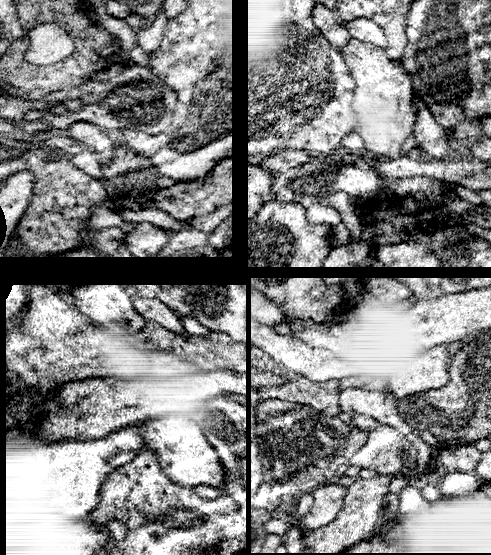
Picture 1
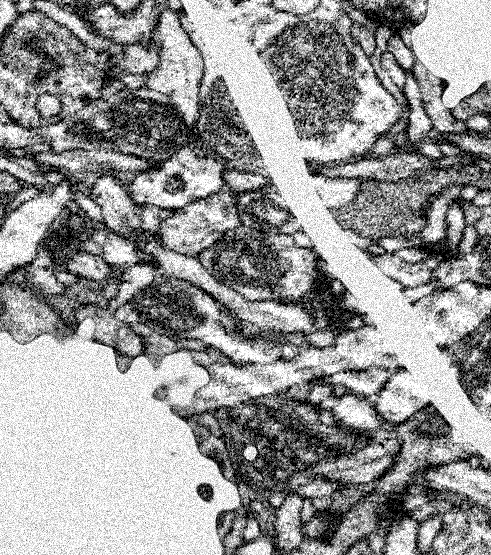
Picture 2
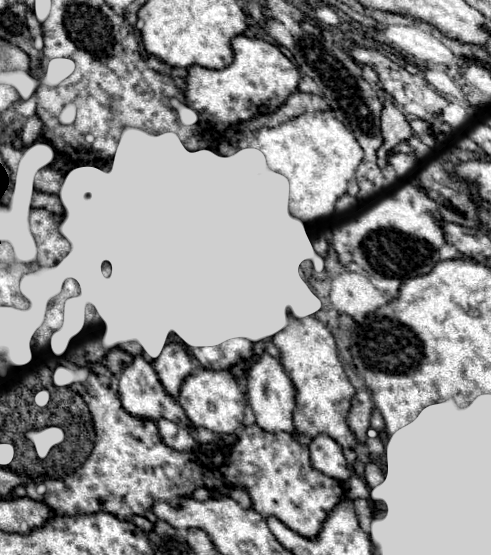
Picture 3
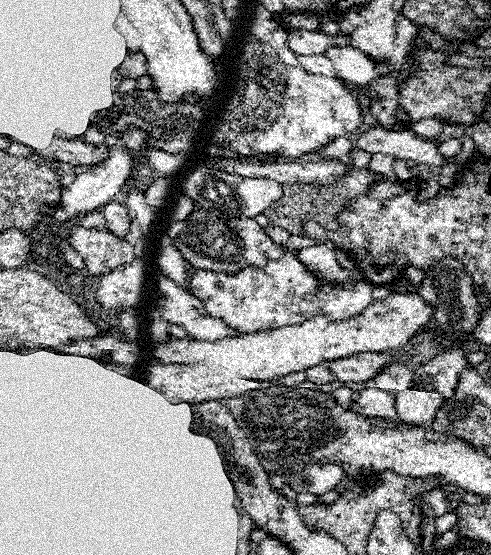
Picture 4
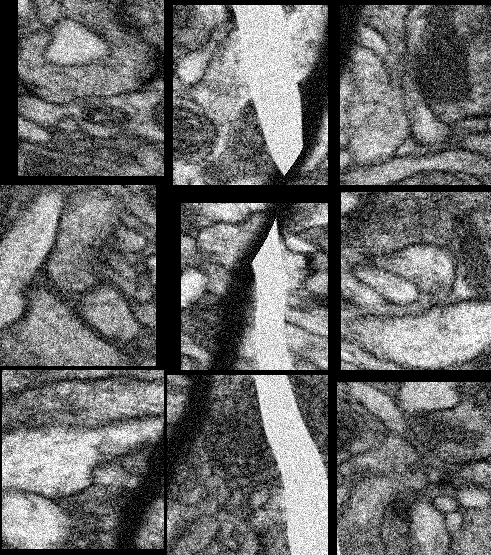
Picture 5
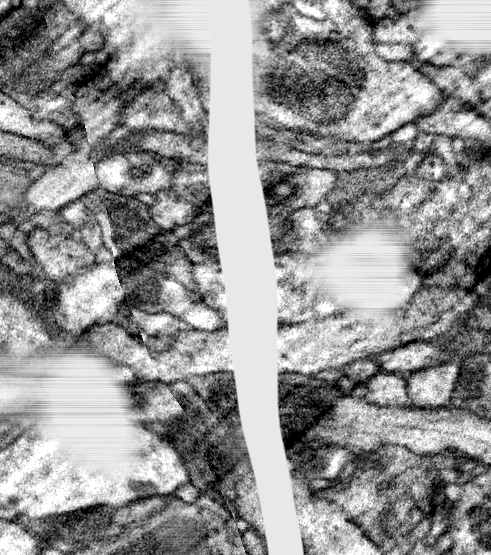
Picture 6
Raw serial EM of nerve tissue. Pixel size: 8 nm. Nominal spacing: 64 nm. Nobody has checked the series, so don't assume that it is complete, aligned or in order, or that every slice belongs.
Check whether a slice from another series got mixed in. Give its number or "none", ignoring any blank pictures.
3

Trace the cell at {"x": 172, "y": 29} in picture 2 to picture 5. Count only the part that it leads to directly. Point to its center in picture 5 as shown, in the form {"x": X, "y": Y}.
{"x": 158, "y": 85}

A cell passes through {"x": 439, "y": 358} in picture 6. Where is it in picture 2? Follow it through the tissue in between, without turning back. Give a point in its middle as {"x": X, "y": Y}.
{"x": 371, "y": 381}

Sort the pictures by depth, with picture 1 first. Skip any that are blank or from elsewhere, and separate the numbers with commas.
1, 5, 2, 4, 6

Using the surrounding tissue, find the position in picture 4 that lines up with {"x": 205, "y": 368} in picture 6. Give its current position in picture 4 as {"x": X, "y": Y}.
{"x": 242, "y": 386}

